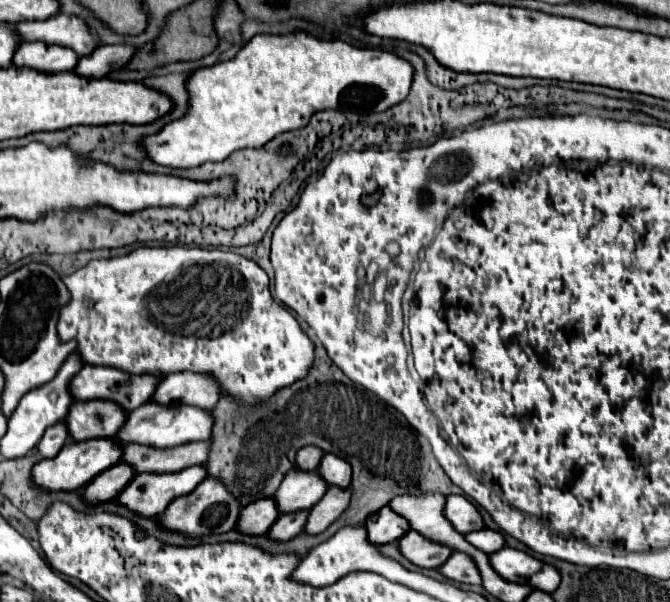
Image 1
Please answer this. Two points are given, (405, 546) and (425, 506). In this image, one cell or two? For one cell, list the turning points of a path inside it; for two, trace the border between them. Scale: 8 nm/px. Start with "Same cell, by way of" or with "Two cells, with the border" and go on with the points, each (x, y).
Two cells, with the border (411, 529), (423, 533), (423, 535), (426, 536), (426, 538), (431, 538), (432, 540), (438, 541), (439, 543), (450, 545), (455, 551)

